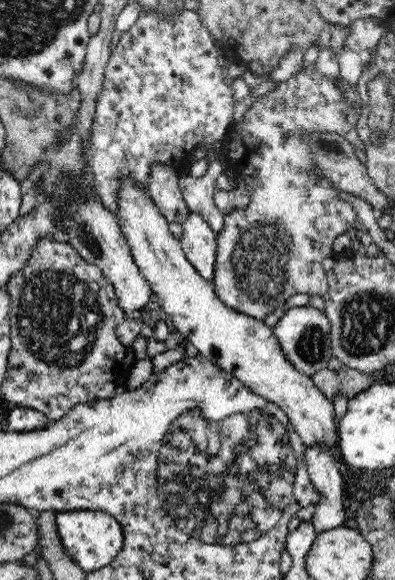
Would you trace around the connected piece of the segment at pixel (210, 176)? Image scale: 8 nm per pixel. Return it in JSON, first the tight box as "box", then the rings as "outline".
{"box":[178,158,224,234],"outline":[[[211,158],[207,173],[200,178],[193,178],[190,175],[181,176],[178,181],[179,189],[182,191],[186,206],[191,212],[201,215],[218,234],[222,231],[224,216],[217,209],[214,202],[214,194],[217,192],[217,178],[222,174],[223,167],[215,158]]]}

